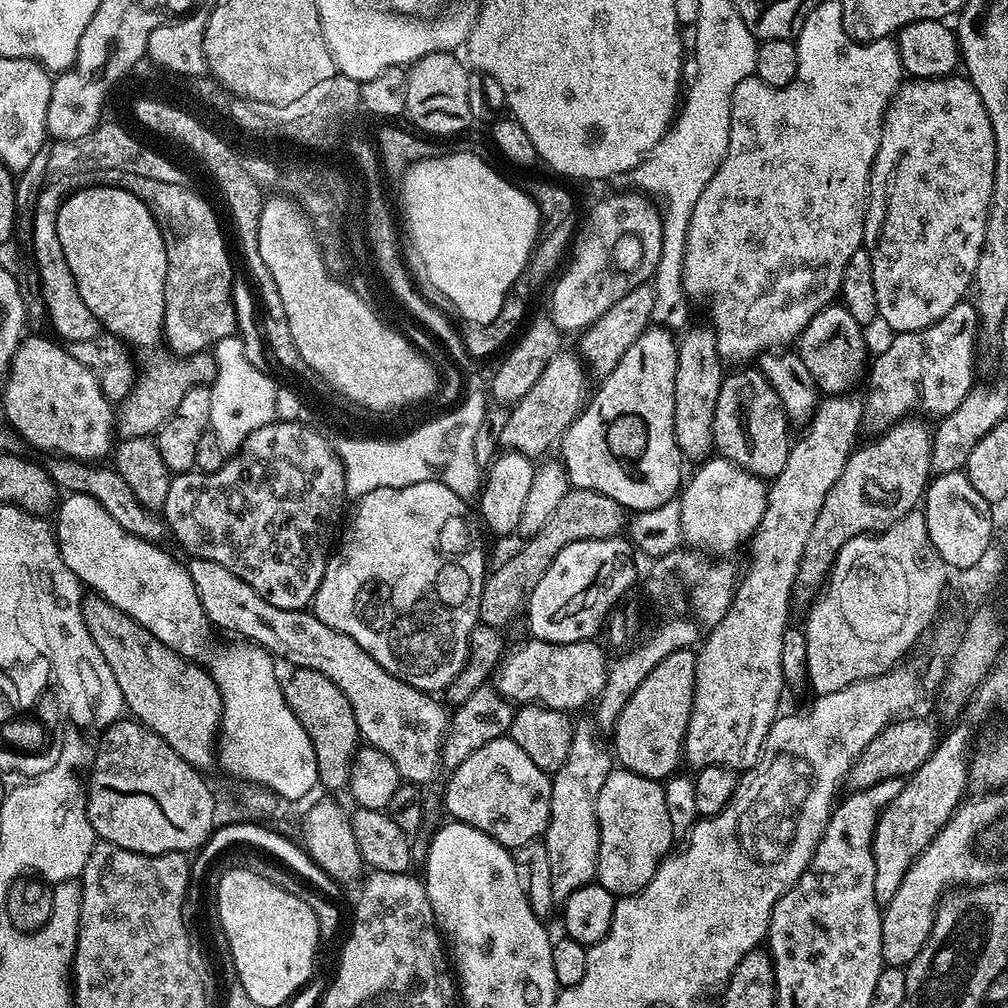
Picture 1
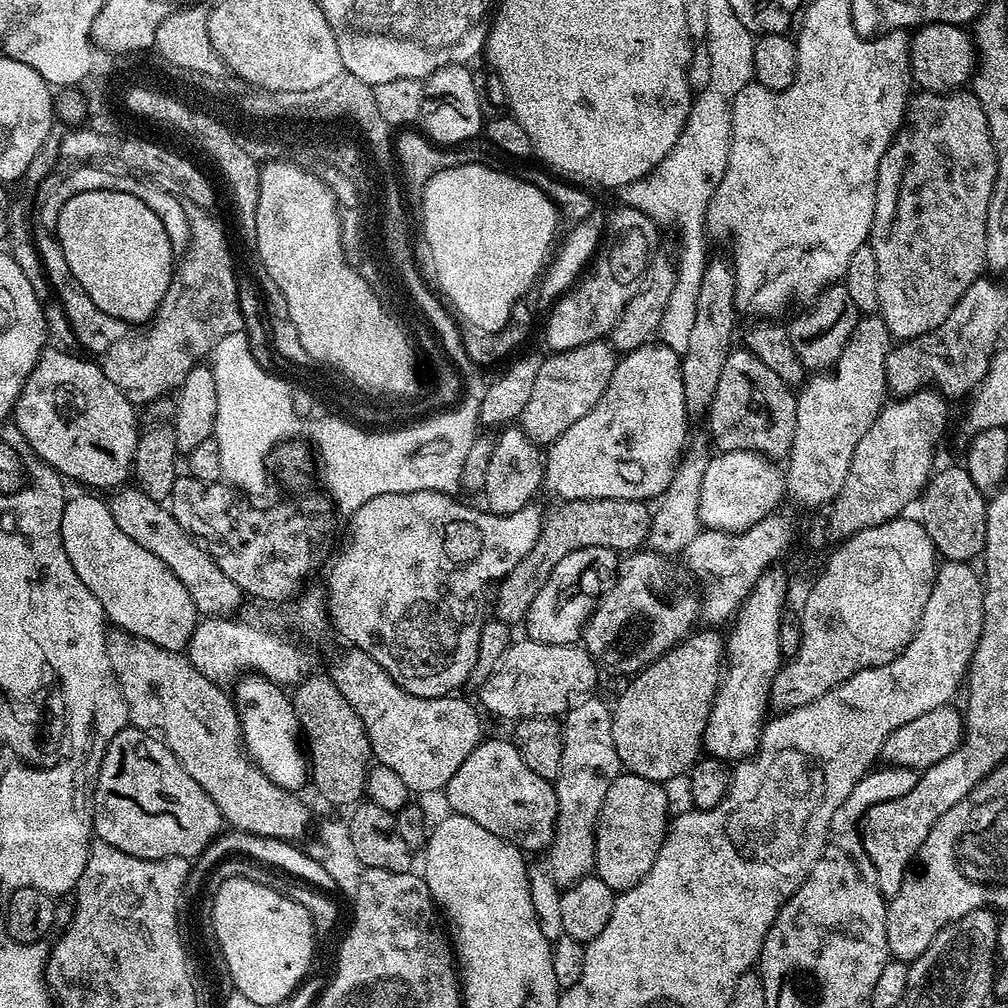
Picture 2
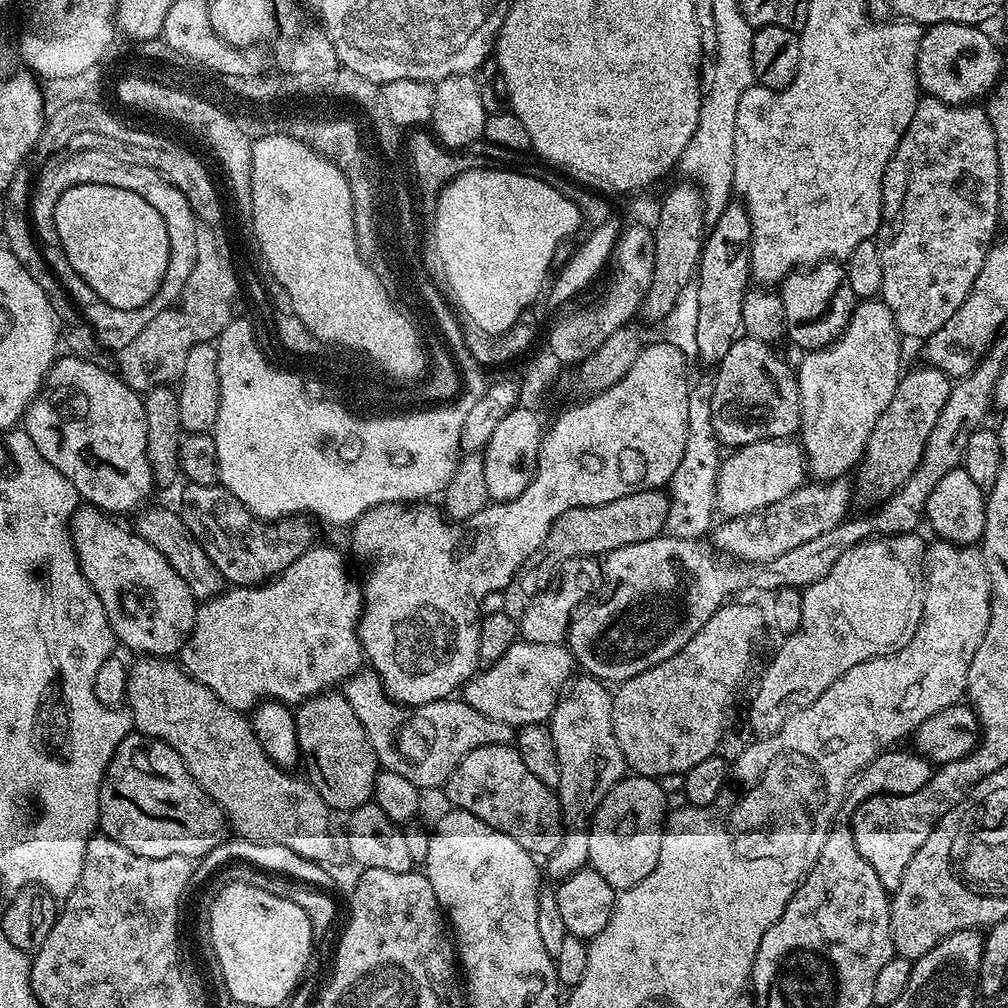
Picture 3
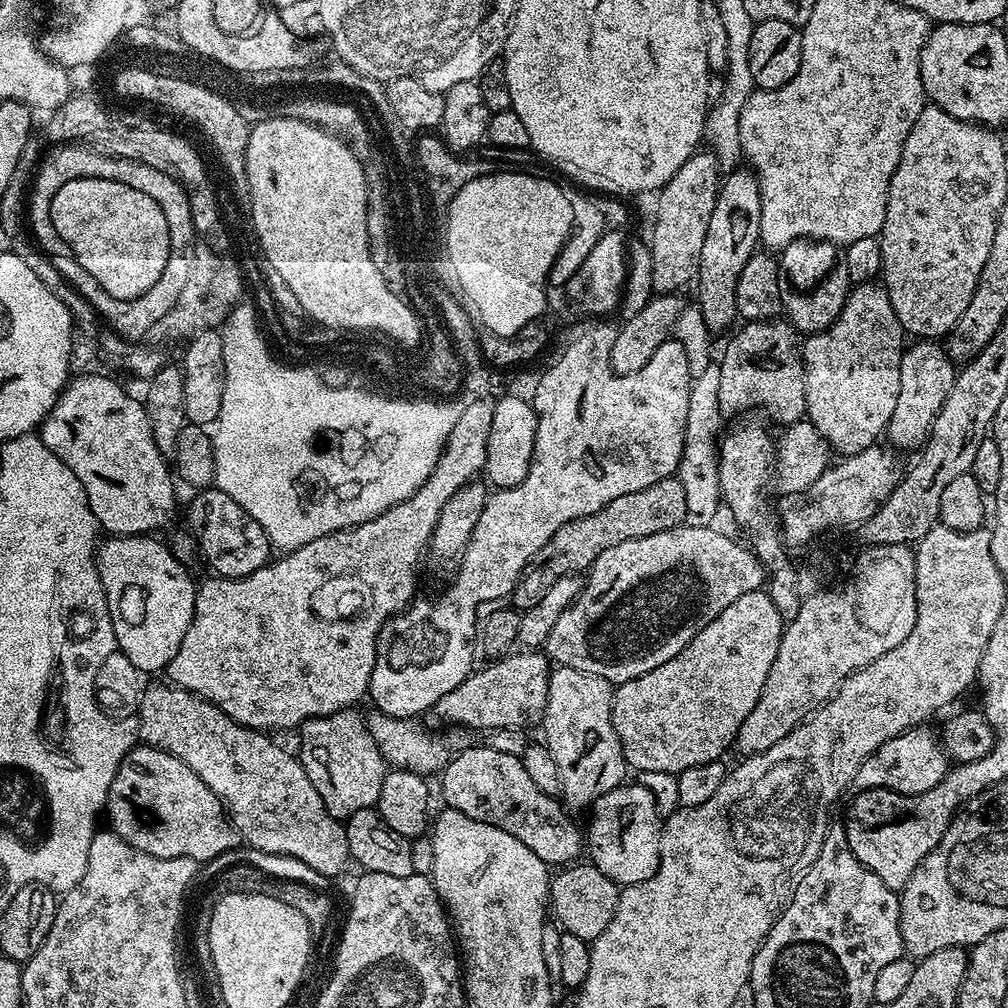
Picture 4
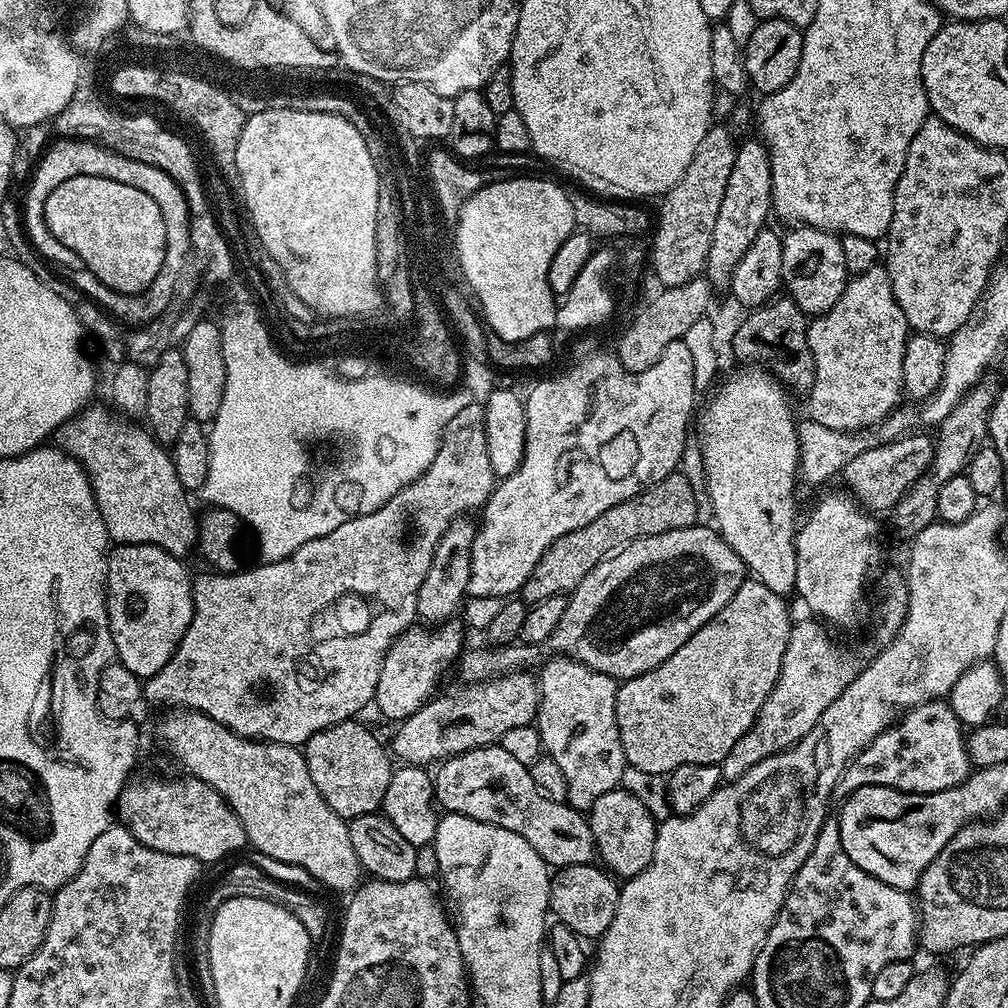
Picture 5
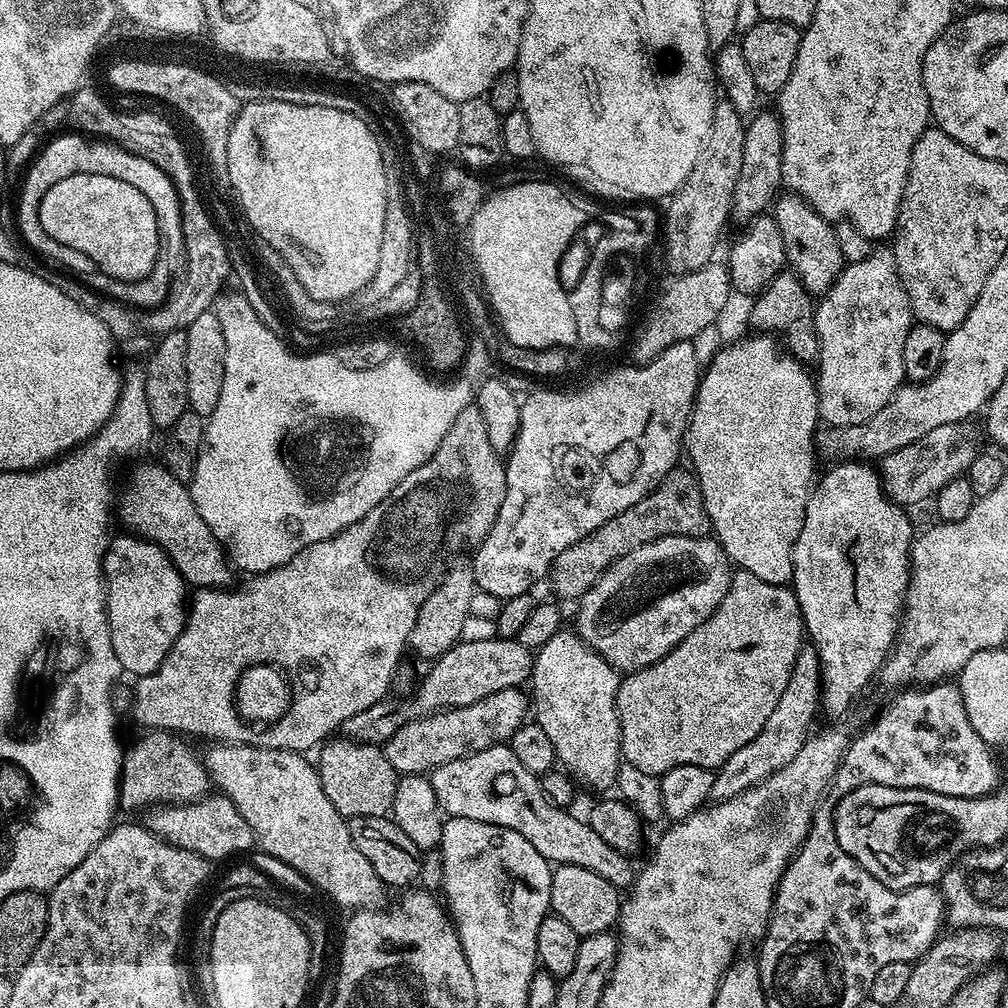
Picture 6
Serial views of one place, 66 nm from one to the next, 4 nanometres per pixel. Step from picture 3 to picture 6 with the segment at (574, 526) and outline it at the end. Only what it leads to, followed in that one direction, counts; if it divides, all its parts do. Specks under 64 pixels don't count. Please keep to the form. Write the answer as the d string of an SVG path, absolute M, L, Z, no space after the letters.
M671 468L664 483L646 494L642 502L634 502L630 510L622 510L598 530L574 542L574 546L562 550L550 569L553 590L564 600L579 601L612 563L640 546L667 536L708 536L710 525L700 483L696 481L695 471L685 468Z

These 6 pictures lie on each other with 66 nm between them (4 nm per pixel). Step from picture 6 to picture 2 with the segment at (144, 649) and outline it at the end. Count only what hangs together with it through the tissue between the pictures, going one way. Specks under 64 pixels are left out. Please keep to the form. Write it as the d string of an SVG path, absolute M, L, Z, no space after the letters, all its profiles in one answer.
M69 495L62 510L62 544L66 546L66 554L71 566L74 566L74 574L78 574L78 578L86 582L94 598L98 598L109 625L138 638L146 638L154 642L154 646L162 646L171 652L187 649L198 623L198 613L186 586L182 586L182 582L174 578L174 570L170 570L166 562L154 558L154 554L150 554L150 550L143 546L138 546L138 542L134 542L130 534L122 534L122 530L118 530L118 522L114 522L107 503L96 497L99 495L84 495L88 496Z

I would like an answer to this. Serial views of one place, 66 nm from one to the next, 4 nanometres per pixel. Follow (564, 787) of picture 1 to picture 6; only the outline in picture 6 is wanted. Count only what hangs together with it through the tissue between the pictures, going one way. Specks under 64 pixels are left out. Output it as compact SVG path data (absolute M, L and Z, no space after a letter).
M561 630L558 634L554 634L554 638L550 638L550 642L546 642L541 646L535 653L535 656L536 661L533 659L530 664L530 687L532 686L532 692L530 691L530 708L534 713L534 723L538 726L542 726L542 730L546 730L546 738L550 738L550 742L554 746L557 761L559 761L559 763L563 765L581 785L584 783L589 784L592 788L609 787L611 789L613 785L615 785L616 772L620 769L622 763L620 754L620 719L616 713L616 695L620 689L620 682L622 679L621 673L615 670L606 658L600 656L580 635L577 635L576 632L572 630L569 630L569 632L568 630Z

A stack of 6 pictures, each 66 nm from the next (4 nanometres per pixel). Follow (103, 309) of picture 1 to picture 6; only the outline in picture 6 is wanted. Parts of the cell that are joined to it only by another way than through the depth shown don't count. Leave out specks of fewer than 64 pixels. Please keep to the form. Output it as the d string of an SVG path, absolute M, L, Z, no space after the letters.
M78 173L70 178L62 178L62 182L54 182L54 186L46 191L40 214L42 227L51 238L63 246L89 255L99 271L110 274L115 280L134 282L150 274L158 258L158 222L154 206L146 202L146 194L134 190L134 186L129 186L119 178L106 178L106 174Z

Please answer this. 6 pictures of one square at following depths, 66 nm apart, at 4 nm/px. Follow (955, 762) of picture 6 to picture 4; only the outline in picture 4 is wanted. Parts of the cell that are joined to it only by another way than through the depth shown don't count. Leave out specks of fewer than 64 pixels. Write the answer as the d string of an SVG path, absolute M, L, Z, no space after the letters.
M928 726L907 728L902 734L890 738L890 742L882 742L852 779L851 787L856 792L866 792L869 788L890 788L895 791L913 796L926 790L934 790L938 782L947 774L950 767L950 757L940 743L939 735L931 732Z

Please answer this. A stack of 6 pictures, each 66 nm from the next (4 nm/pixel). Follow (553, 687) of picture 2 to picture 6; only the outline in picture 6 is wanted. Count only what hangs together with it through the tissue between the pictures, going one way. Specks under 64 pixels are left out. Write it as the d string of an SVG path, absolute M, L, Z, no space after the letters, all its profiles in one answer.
M519 687L498 690L478 702L461 708L448 708L428 716L410 719L382 747L390 766L400 776L419 776L431 773L432 769L446 762L454 762L471 752L481 752L495 744L511 741L513 734L526 722L530 700Z

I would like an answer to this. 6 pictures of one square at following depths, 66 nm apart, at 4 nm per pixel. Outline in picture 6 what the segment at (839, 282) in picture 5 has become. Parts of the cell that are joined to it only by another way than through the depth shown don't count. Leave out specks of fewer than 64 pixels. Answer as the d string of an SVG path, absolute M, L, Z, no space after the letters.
M791 190L777 195L774 201L774 219L778 230L782 230L787 267L804 283L806 291L813 294L827 292L829 286L840 277L840 271L845 265L842 250L838 250L835 227L826 218L822 218L814 210L814 206L807 204Z

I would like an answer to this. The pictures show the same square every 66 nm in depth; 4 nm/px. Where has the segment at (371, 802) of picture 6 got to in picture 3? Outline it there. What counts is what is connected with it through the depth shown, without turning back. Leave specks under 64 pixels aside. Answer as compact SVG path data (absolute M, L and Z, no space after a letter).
M343 691L319 692L303 700L294 715L302 764L308 767L307 779L328 803L329 809L336 811L337 808L341 814L347 814L369 803L378 771L374 746L370 746L366 730L362 722L358 722L358 714L354 714L354 706L350 706Z

